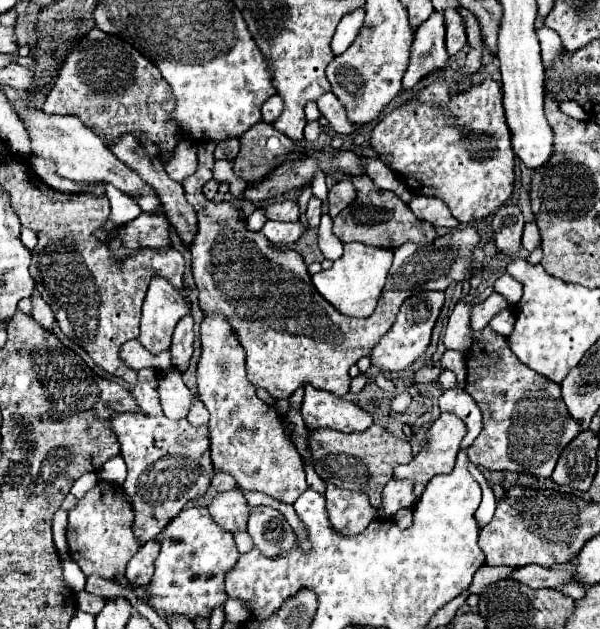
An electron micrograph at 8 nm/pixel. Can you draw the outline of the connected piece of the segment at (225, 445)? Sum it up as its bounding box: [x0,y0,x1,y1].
[197,314,307,504]

